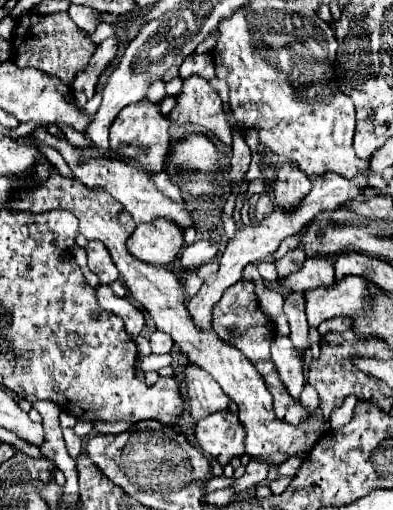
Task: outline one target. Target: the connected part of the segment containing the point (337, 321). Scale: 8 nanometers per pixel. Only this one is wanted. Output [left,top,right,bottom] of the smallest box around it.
[317,318,351,336]

